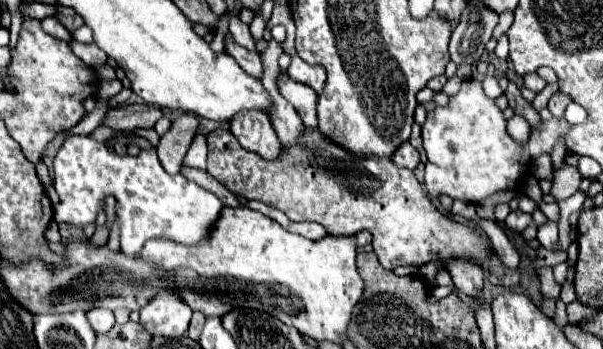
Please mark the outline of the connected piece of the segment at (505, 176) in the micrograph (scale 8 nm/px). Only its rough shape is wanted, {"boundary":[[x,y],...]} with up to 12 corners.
{"boundary":[[482,82],[422,126],[426,190],[478,204],[516,188],[570,124],[522,148]]}

